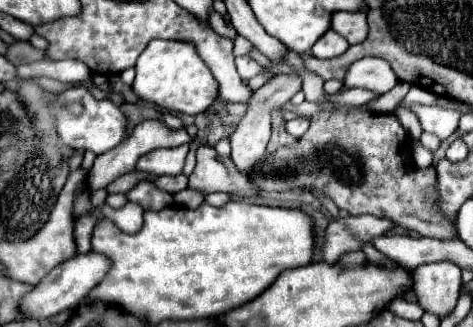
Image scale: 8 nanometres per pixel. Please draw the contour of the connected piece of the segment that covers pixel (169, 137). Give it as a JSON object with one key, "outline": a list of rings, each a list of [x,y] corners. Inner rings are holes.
{"outline":[[[144,121],[144,123],[136,125],[134,133],[132,133],[128,139],[124,139],[124,143],[120,143],[116,149],[106,151],[106,153],[102,153],[102,155],[96,155],[96,161],[94,161],[94,165],[92,165],[92,169],[90,169],[90,175],[88,175],[88,187],[90,187],[90,191],[104,189],[104,187],[106,187],[108,183],[112,183],[116,177],[134,171],[134,169],[136,169],[136,161],[138,161],[142,155],[146,155],[146,153],[150,153],[150,151],[154,151],[154,149],[158,149],[158,147],[178,147],[178,145],[184,145],[184,143],[190,143],[190,141],[192,141],[192,137],[186,133],[186,129],[172,131],[172,129],[168,129],[164,123]]]}

